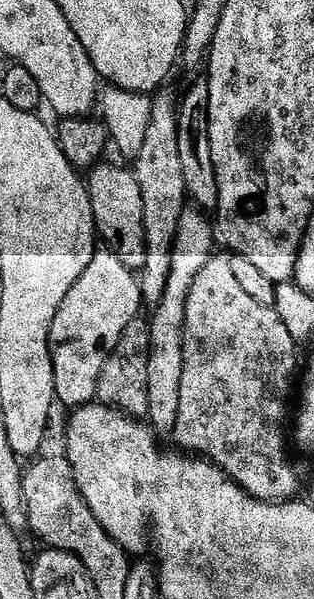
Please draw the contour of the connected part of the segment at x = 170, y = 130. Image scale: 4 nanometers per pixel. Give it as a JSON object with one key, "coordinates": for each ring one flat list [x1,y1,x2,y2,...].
{"coordinates":[[170,87,160,88,151,103,149,128,145,133,144,147,133,163,137,185,141,188,144,202,144,222,146,239,145,265,139,272,140,287,144,304,158,306,168,284,168,273,172,265,172,245,175,243,177,225,181,213,187,209,187,190,182,172,181,156,178,155,178,94]]}

